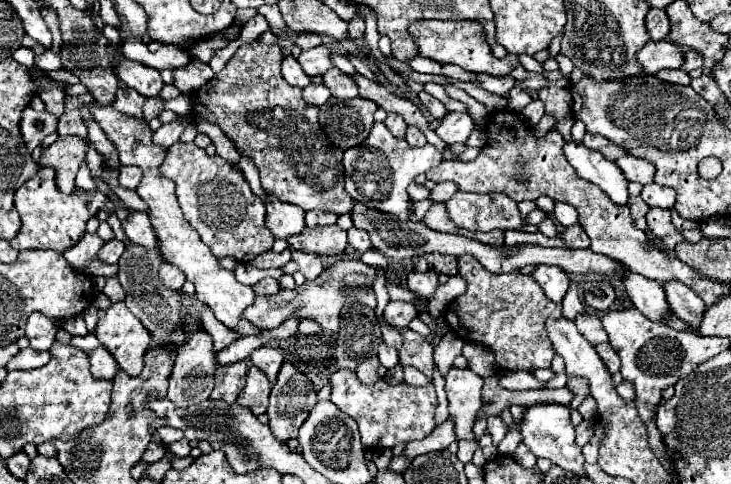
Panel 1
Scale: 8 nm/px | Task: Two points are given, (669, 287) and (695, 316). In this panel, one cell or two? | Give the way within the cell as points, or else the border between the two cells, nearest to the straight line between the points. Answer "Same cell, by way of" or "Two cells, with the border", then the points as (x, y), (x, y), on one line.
Same cell, by way of (689, 317)

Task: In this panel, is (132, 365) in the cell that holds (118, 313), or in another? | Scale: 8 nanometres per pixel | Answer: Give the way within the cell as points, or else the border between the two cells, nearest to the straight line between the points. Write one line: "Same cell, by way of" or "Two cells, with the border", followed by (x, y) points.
Same cell, by way of (123, 337)

